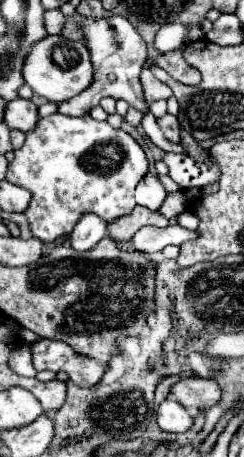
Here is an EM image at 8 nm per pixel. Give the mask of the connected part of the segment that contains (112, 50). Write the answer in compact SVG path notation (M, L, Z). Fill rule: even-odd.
M75 17L81 27L83 27L83 35L87 39L87 47L91 51L91 63L95 69L95 83L85 89L83 93L79 93L79 97L73 97L69 101L59 103L58 112L63 115L71 115L71 117L79 117L89 113L89 109L93 109L95 105L99 105L99 101L103 97L113 97L113 99L125 99L129 105L137 107L139 111L149 111L145 101L143 101L143 89L139 83L139 73L145 65L147 59L147 45L145 41L139 37L139 33L135 31L135 27L125 19L125 17L107 17L107 19L79 19Z

